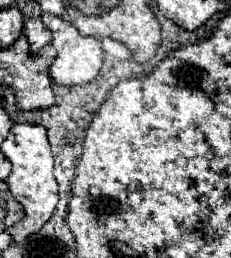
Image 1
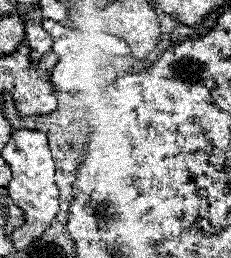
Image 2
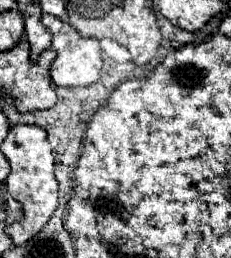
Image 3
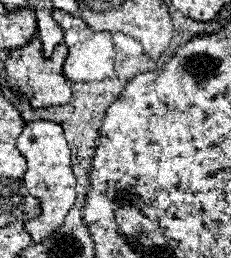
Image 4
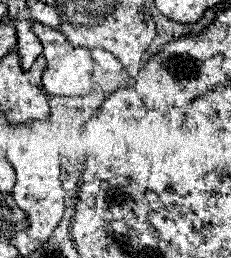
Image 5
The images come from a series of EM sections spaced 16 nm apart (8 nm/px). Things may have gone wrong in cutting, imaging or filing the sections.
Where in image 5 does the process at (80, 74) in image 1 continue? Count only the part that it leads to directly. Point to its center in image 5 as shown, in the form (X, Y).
(69, 72)

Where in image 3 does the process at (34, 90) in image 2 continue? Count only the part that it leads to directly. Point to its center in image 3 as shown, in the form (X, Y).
(29, 81)

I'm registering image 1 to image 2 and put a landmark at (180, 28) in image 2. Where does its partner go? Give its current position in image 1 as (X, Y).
(181, 34)

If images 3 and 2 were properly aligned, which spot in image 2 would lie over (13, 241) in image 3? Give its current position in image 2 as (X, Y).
(14, 247)

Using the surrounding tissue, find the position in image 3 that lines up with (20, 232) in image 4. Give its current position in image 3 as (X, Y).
(1, 236)

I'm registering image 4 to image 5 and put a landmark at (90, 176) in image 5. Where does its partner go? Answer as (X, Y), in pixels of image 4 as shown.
(101, 162)

